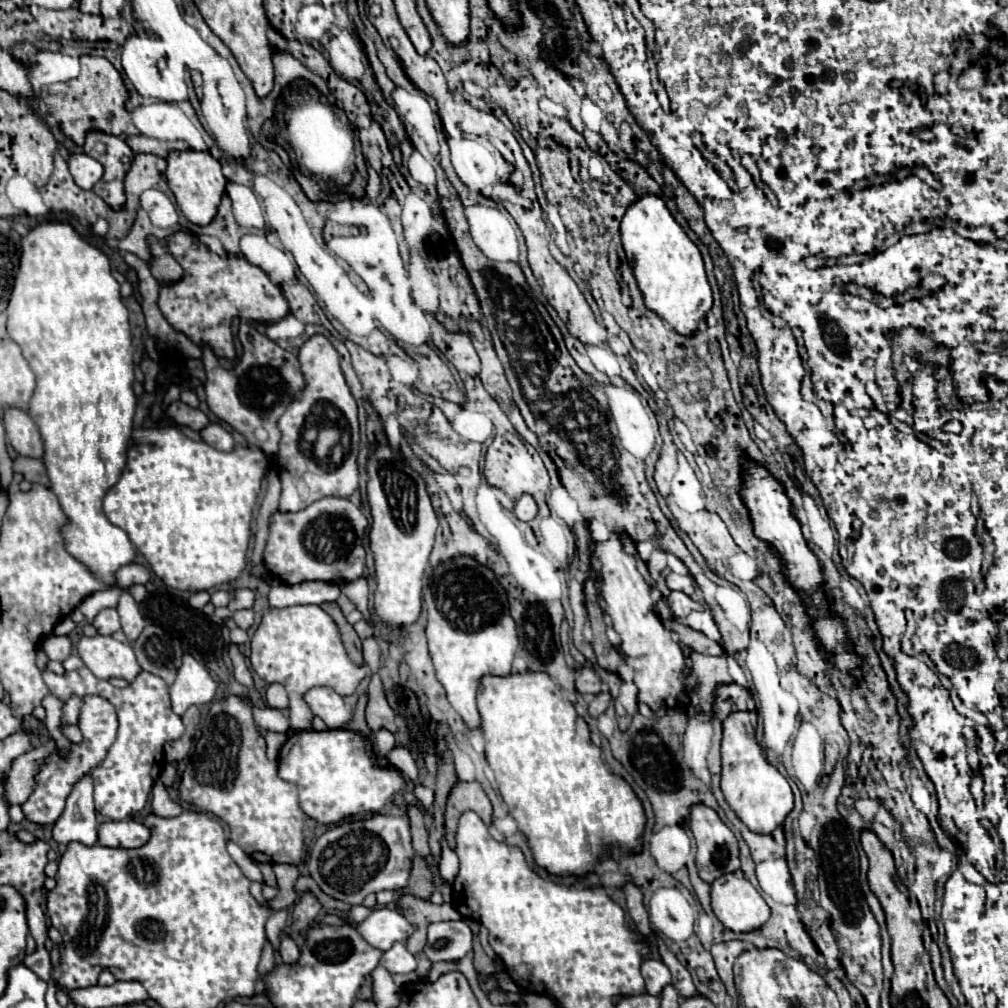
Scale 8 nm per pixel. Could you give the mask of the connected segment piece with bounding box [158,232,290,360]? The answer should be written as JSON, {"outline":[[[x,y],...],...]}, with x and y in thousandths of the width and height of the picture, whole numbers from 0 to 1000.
{"outline":[[[177,230],[165,238],[169,252],[183,266],[183,276],[175,282],[159,286],[157,304],[163,315],[179,329],[183,329],[196,343],[206,341],[214,353],[232,355],[230,339],[230,317],[242,315],[258,321],[270,321],[280,317],[288,306],[280,292],[280,286],[270,282],[270,278],[256,264],[248,262],[236,254],[218,256],[208,250],[194,234]]]}

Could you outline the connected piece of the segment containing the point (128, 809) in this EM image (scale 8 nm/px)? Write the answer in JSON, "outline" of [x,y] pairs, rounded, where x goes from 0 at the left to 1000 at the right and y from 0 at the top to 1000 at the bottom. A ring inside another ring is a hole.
{"outline":[[[87,663],[60,670],[47,665],[43,667],[43,674],[49,686],[63,697],[72,688],[95,688],[113,698],[119,718],[117,730],[103,756],[99,756],[91,768],[95,806],[109,813],[123,813],[125,810],[139,806],[145,800],[153,774],[159,770],[159,764],[163,760],[163,738],[183,728],[183,718],[169,702],[167,679],[153,669],[139,667],[131,679],[125,683],[115,683],[107,675],[95,673]]]}

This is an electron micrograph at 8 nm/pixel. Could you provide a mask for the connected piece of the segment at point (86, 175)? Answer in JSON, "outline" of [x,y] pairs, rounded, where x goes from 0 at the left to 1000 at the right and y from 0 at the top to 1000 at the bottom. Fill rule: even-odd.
{"outline":[[[71,153],[67,157],[67,167],[69,167],[73,181],[83,188],[89,188],[101,177],[99,161],[95,161],[93,157],[85,153]]]}

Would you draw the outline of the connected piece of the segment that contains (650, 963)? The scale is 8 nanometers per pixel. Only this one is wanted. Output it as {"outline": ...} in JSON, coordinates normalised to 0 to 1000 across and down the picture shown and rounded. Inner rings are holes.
{"outline":[[[639,952],[637,968],[641,974],[641,984],[647,988],[655,988],[655,982],[667,974],[665,962],[659,958],[657,952]]]}

